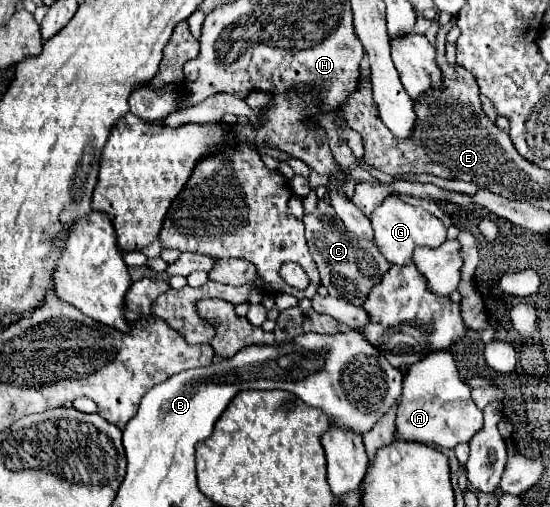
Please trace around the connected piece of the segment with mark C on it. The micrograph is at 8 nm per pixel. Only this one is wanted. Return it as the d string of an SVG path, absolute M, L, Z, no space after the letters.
M305 214L303 224L309 252L319 268L321 284L329 290L329 296L343 298L351 304L361 306L365 302L365 296L369 294L369 288L377 284L377 280L381 280L381 276L387 272L389 262L381 256L373 242L353 236L337 218L329 220L315 214Z

